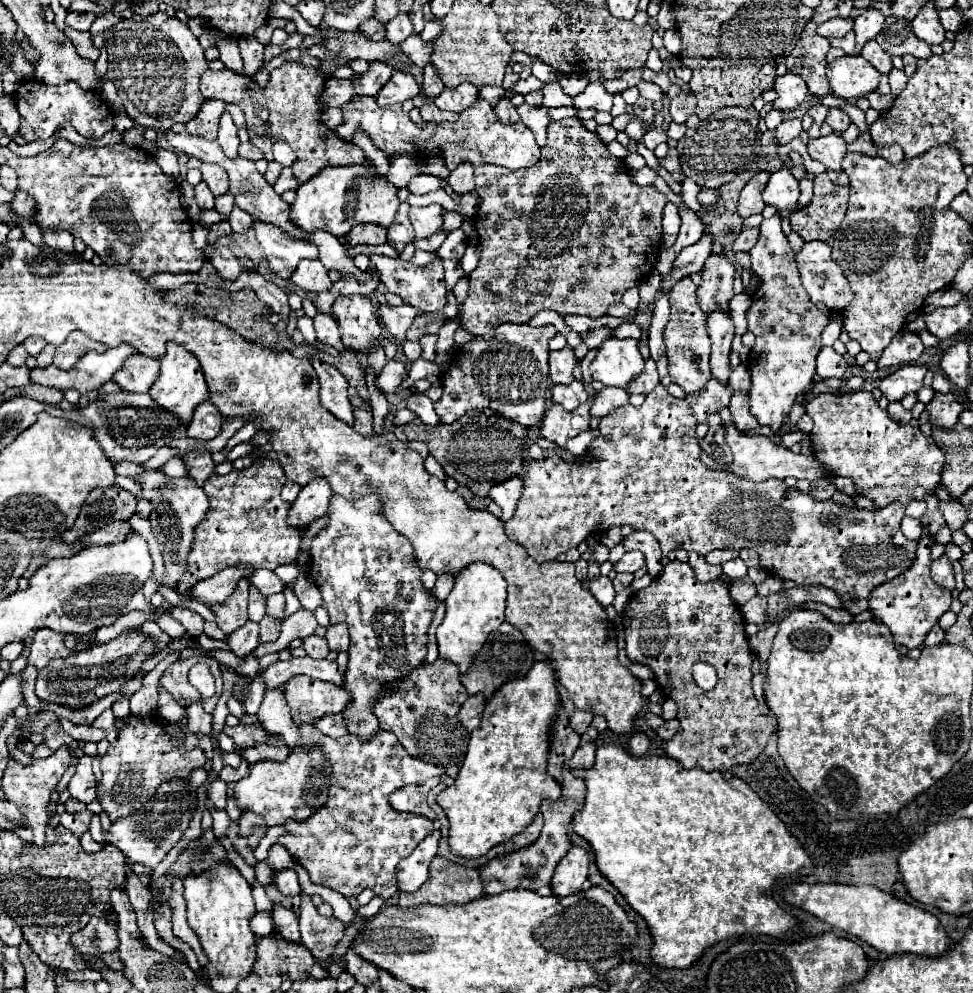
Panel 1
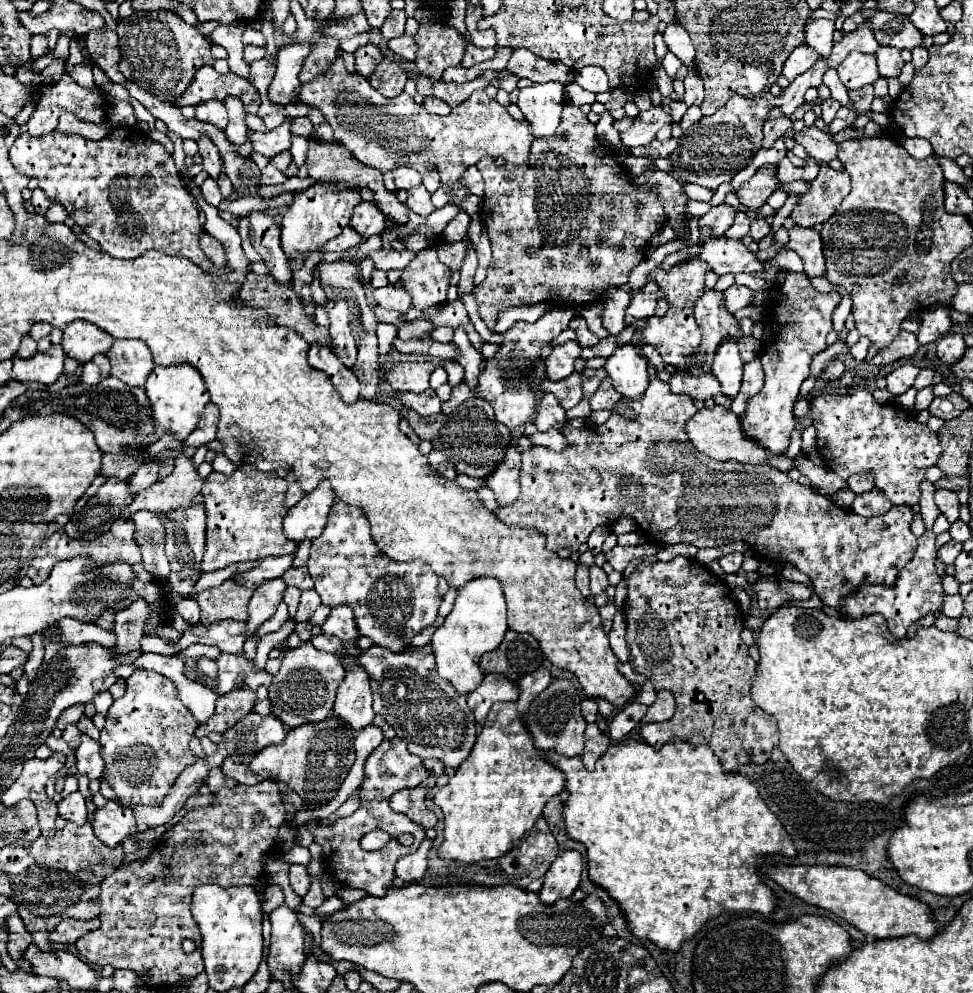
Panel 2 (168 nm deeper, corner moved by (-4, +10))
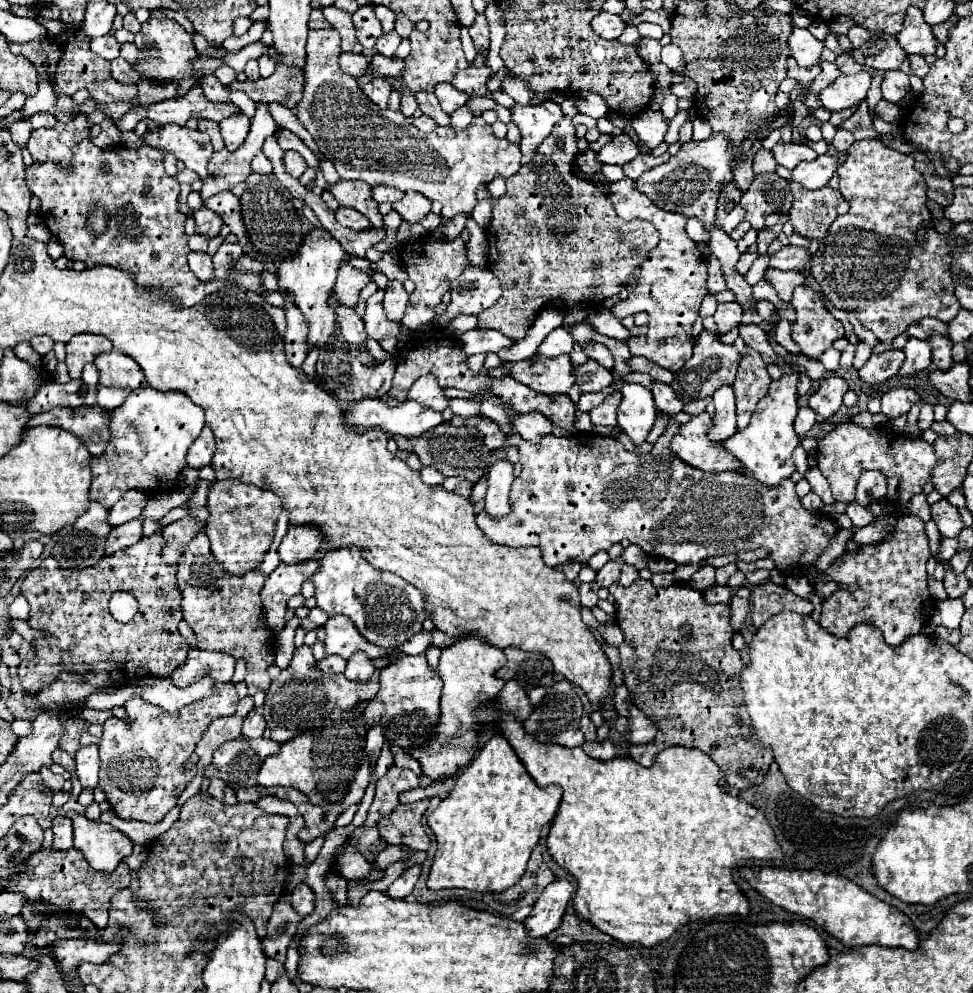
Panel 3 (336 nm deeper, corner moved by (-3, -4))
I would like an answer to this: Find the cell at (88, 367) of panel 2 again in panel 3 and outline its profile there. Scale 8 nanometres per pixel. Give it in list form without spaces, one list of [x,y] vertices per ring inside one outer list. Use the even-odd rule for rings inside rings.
[[[97,385],[97,403],[105,409],[117,409],[131,391],[123,391],[119,387],[103,387]]]

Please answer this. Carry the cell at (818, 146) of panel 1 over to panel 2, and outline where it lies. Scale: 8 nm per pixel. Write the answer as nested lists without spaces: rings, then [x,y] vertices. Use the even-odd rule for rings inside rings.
[[[816,125],[812,127],[804,127],[802,131],[794,133],[792,137],[796,143],[800,143],[806,153],[810,157],[814,157],[818,163],[830,163],[832,159],[836,159],[836,151],[838,151],[838,143],[832,139],[830,133],[824,133],[822,129],[818,129]]]

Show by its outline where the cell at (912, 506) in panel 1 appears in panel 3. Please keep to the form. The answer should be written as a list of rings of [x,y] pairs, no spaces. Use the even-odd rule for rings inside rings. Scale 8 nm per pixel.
[[[901,515],[889,541],[863,545],[863,551],[859,551],[859,555],[843,553],[823,573],[831,575],[831,579],[839,579],[839,583],[843,583],[843,587],[851,587],[851,591],[837,591],[837,595],[823,599],[823,615],[819,625],[835,637],[847,637],[855,625],[871,623],[881,629],[885,641],[891,647],[901,645],[911,635],[919,635],[935,607],[935,601],[927,587],[925,571],[929,557],[931,551],[927,545],[925,523],[915,515]]]

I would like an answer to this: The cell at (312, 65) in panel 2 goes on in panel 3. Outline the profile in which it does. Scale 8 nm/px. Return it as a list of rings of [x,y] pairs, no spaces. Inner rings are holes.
[[[277,63],[275,73],[271,77],[243,83],[235,81],[229,87],[245,91],[253,101],[277,101],[281,105],[287,105],[289,109],[295,109],[303,95],[303,69],[295,65]]]

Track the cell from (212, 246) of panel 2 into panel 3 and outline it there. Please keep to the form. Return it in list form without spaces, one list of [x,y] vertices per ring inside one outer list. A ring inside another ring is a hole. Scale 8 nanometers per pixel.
[[[189,253],[189,267],[201,281],[211,281],[215,277],[215,267],[207,253]]]

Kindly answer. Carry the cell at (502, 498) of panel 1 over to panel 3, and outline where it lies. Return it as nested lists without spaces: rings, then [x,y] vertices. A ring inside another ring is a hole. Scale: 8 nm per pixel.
[[[503,459],[495,461],[487,473],[487,495],[485,495],[485,511],[491,517],[507,517],[511,513],[511,503],[509,503],[509,491],[513,483],[513,463]]]

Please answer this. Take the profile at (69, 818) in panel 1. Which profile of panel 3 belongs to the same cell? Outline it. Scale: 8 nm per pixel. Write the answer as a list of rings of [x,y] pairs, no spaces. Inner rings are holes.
[[[57,815],[53,819],[53,847],[55,849],[69,849],[73,847],[73,823],[65,815]]]

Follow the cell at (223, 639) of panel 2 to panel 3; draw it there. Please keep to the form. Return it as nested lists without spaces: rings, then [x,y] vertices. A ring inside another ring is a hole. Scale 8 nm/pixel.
[[[189,649],[189,655],[185,663],[181,663],[173,675],[171,681],[177,687],[187,687],[195,679],[203,677],[209,673],[215,681],[225,683],[231,681],[235,669],[235,659],[231,659],[229,653],[225,651],[201,651],[201,649]]]

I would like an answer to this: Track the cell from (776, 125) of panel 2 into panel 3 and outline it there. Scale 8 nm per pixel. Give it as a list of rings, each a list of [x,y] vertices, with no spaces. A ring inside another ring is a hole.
[[[761,147],[761,149],[755,153],[755,157],[753,157],[753,173],[755,173],[755,175],[773,173],[775,167],[777,167],[777,163],[775,163],[773,153],[771,153],[769,149],[763,149],[763,147]]]

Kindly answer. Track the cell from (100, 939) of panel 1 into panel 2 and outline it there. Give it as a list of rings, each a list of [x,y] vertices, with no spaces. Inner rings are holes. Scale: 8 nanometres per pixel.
[[[98,918],[90,920],[84,919],[64,919],[58,923],[58,927],[50,933],[52,943],[62,943],[62,945],[72,945],[82,933],[96,930],[98,928]]]

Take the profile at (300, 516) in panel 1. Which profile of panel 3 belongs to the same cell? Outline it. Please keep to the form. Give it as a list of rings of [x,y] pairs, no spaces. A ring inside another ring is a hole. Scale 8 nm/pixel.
[[[291,525],[279,545],[279,557],[283,563],[299,563],[313,559],[323,543],[323,533],[315,525]]]

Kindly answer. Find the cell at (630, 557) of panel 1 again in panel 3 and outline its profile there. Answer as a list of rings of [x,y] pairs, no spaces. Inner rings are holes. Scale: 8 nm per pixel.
[[[615,559],[615,561],[607,561],[599,571],[597,571],[597,583],[601,587],[611,587],[613,583],[619,581],[619,575],[621,575],[621,569],[623,569],[623,559]]]

